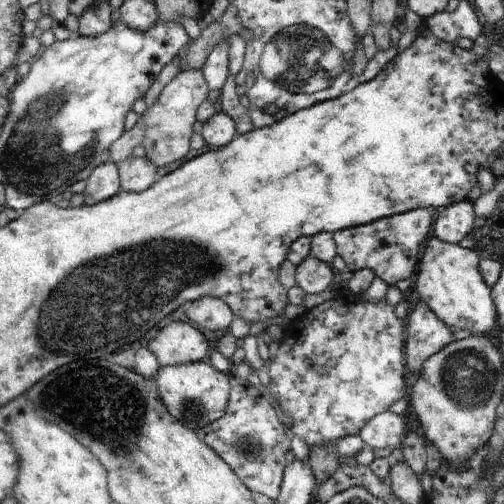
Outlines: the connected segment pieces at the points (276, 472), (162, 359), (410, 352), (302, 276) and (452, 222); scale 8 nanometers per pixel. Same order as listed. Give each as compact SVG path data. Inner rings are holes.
M250 383L232 386L223 416L194 433L205 446L210 446L231 467L247 490L267 496L272 501L277 498L283 468L287 464L285 452L289 450L290 440L269 402Z
M173 321L164 326L146 347L157 356L161 366L199 362L207 356L209 350L203 334L182 321Z
M421 301L417 303L410 314L405 317L404 323L404 341L403 341L403 362L410 374L419 374L421 364L435 352L439 352L441 348L447 346L454 341L453 330L443 324L434 312L429 309L425 303Z
M307 256L295 266L294 279L296 285L303 290L305 294L319 294L331 284L333 280L331 266L327 263Z
M464 199L444 206L433 222L431 235L439 240L457 245L477 224L473 205Z

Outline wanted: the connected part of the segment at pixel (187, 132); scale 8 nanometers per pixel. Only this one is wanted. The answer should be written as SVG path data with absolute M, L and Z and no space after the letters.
M182 70L173 82L165 86L161 98L155 102L151 110L146 110L145 116L145 142L142 146L157 166L169 166L177 160L187 158L191 152L191 132L195 122L195 110L206 100L209 87L200 70Z

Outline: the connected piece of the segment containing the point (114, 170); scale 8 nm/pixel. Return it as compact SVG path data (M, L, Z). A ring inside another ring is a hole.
M111 161L98 166L86 181L83 191L84 204L96 205L121 194L123 191L119 168L116 163Z

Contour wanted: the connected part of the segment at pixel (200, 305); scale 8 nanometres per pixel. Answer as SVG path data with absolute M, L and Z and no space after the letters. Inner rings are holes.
M203 296L186 302L182 310L191 319L191 324L197 324L201 330L215 332L218 336L227 331L229 322L234 317L227 304L213 296Z

